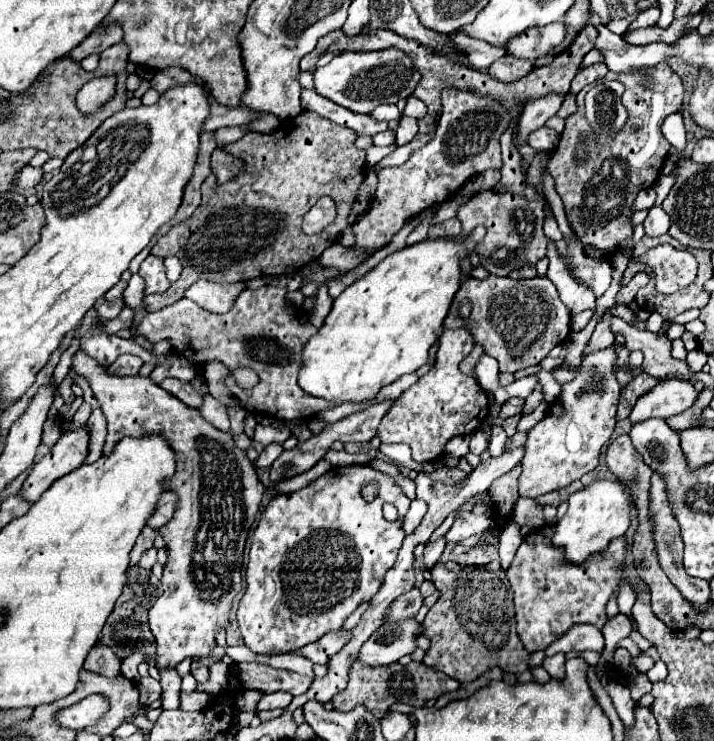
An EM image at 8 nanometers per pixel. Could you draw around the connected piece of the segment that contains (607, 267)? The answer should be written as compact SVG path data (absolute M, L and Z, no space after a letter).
M573 234L571 240L567 240L567 256L573 274L589 284L589 288L595 292L595 296L601 296L611 282L611 264L607 260L589 258L583 250L583 244Z

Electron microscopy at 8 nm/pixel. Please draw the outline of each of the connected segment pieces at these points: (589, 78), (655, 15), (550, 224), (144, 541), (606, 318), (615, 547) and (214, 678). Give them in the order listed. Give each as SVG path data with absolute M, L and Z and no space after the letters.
M597 62L597 64L589 66L589 68L583 68L583 70L577 72L577 76L573 78L569 92L575 96L583 86L593 84L593 82L597 82L597 80L603 80L607 72L609 72L609 68L605 68L605 62Z
M649 8L649 10L643 10L643 12L639 12L637 14L637 18L631 22L631 26L627 28L627 32L633 32L633 30L637 30L637 28L647 28L647 26L653 26L653 24L657 24L657 20L660 18L660 10L657 8Z
M547 204L547 208L549 208L549 214L545 216L545 234L547 234L547 238L559 240L559 238L563 238L563 234L561 234L561 230L559 230L559 226L557 226L557 220L555 220L549 204Z
M143 528L143 532L141 532L141 538L137 538L137 542L135 542L135 548L131 550L131 566L139 562L141 554L143 554L145 550L153 548L153 540L155 540L155 536L159 536L159 530L155 530L155 528Z
M611 312L603 314L603 318L599 320L599 324L597 324L597 328L595 328L595 332L593 332L593 336L591 336L585 352L591 352L593 348L599 350L599 348L605 348L605 346L609 346L609 344L615 342L615 334L611 332L611 318L613 318Z
M549 526L525 536L507 570L517 612L517 632L529 652L545 650L559 634L567 632L577 622L589 622L603 628L607 620L605 604L611 596L619 594L619 584L625 580L627 572L625 536L609 542L599 556L589 556L589 560L575 566L565 560L563 548L553 546L553 532L555 528Z
M222 660L209 667L209 680L205 684L198 684L196 690L218 695L227 688L229 679L229 666Z

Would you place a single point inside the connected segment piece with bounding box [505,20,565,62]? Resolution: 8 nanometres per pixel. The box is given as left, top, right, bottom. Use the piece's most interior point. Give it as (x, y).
(535, 43)

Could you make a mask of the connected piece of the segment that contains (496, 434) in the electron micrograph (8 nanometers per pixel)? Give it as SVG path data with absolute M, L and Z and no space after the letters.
M497 424L497 426L493 426L493 432L491 432L491 442L489 442L489 448L491 448L491 457L497 457L501 452L503 452L503 448L505 448L505 440L507 440L507 434L505 434L505 430Z

